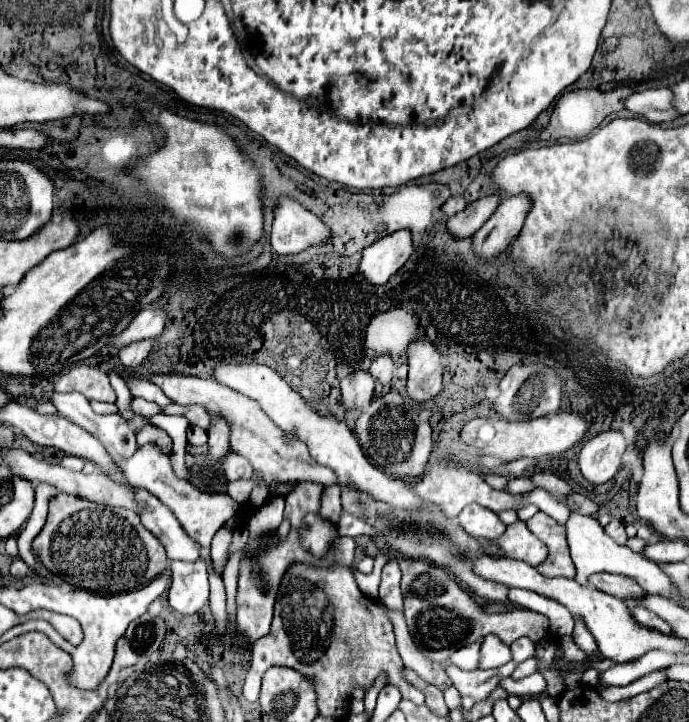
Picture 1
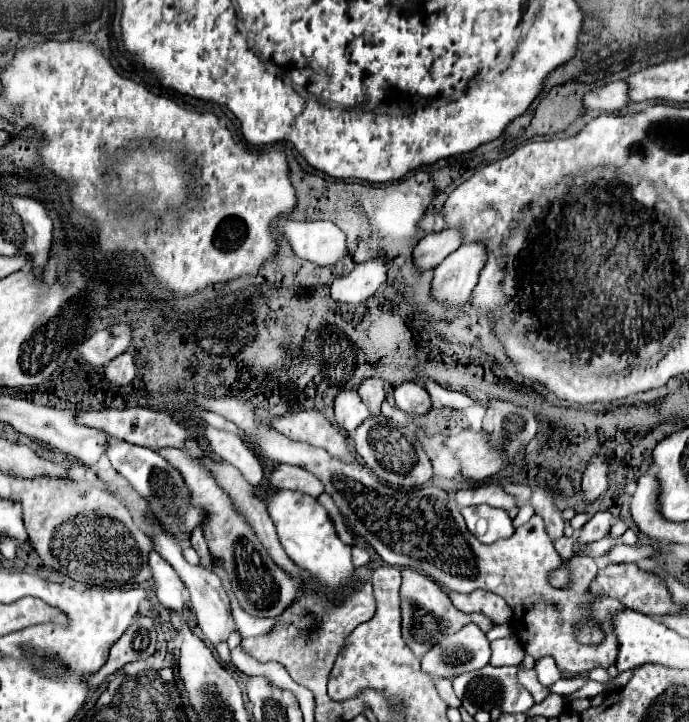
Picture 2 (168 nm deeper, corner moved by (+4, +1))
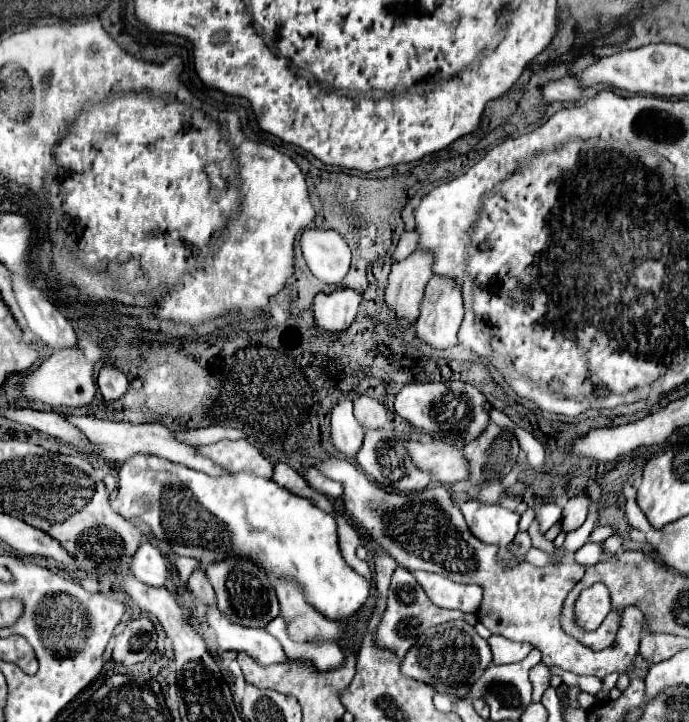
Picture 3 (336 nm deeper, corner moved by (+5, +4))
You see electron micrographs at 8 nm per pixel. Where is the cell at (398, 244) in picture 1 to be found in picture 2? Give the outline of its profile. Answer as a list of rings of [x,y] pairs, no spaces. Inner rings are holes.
[[[374,258],[364,264],[356,264],[350,274],[336,278],[330,284],[330,298],[342,304],[360,304],[370,298],[384,280],[386,260]]]

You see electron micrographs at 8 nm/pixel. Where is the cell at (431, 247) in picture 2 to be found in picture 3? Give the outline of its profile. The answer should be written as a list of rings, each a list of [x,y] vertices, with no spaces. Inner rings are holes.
[[[417,249],[407,259],[393,263],[385,291],[385,301],[391,309],[395,309],[397,317],[405,319],[407,323],[417,321],[423,289],[431,275],[433,253],[425,253],[423,249]]]

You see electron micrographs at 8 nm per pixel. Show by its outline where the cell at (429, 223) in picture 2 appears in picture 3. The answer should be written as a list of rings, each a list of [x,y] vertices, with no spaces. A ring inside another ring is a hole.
[[[413,229],[413,231],[407,231],[407,233],[401,235],[393,259],[395,259],[395,261],[401,261],[401,259],[405,259],[407,255],[411,255],[415,249],[417,249],[417,231]]]

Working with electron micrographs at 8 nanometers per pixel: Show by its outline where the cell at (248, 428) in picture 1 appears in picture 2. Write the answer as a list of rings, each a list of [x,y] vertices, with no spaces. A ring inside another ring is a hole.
[[[194,394],[192,400],[198,406],[216,412],[246,430],[246,434],[252,436],[250,440],[254,442],[256,450],[268,460],[294,464],[312,472],[326,486],[326,492],[334,498],[336,506],[350,522],[352,530],[364,536],[386,564],[418,570],[424,576],[432,578],[444,590],[468,594],[482,588],[502,596],[512,608],[512,624],[516,624],[512,628],[526,654],[534,656],[536,660],[552,656],[558,670],[568,676],[586,676],[594,668],[608,670],[616,664],[618,642],[616,634],[612,634],[614,630],[611,615],[614,616],[616,612],[626,608],[618,600],[609,597],[597,597],[591,604],[584,603],[588,584],[598,572],[596,560],[588,556],[574,556],[570,560],[564,560],[556,552],[552,540],[546,536],[540,516],[532,516],[528,524],[516,528],[512,538],[498,540],[486,546],[478,542],[466,528],[466,522],[452,494],[438,486],[426,484],[402,492],[394,490],[382,484],[378,476],[374,476],[366,466],[356,460],[344,462],[330,456],[322,448],[288,440],[268,424],[260,422],[254,410],[236,396],[212,398]],[[560,566],[568,566],[570,580],[564,588],[554,588],[548,582],[548,576]],[[585,615],[590,615],[600,624],[606,634],[604,644],[584,646],[576,642],[575,625]]]

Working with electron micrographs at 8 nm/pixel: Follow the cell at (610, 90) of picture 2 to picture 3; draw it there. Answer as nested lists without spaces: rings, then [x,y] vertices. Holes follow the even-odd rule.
[[[563,77],[543,87],[543,97],[551,101],[579,101],[583,97],[583,85],[575,77]]]

